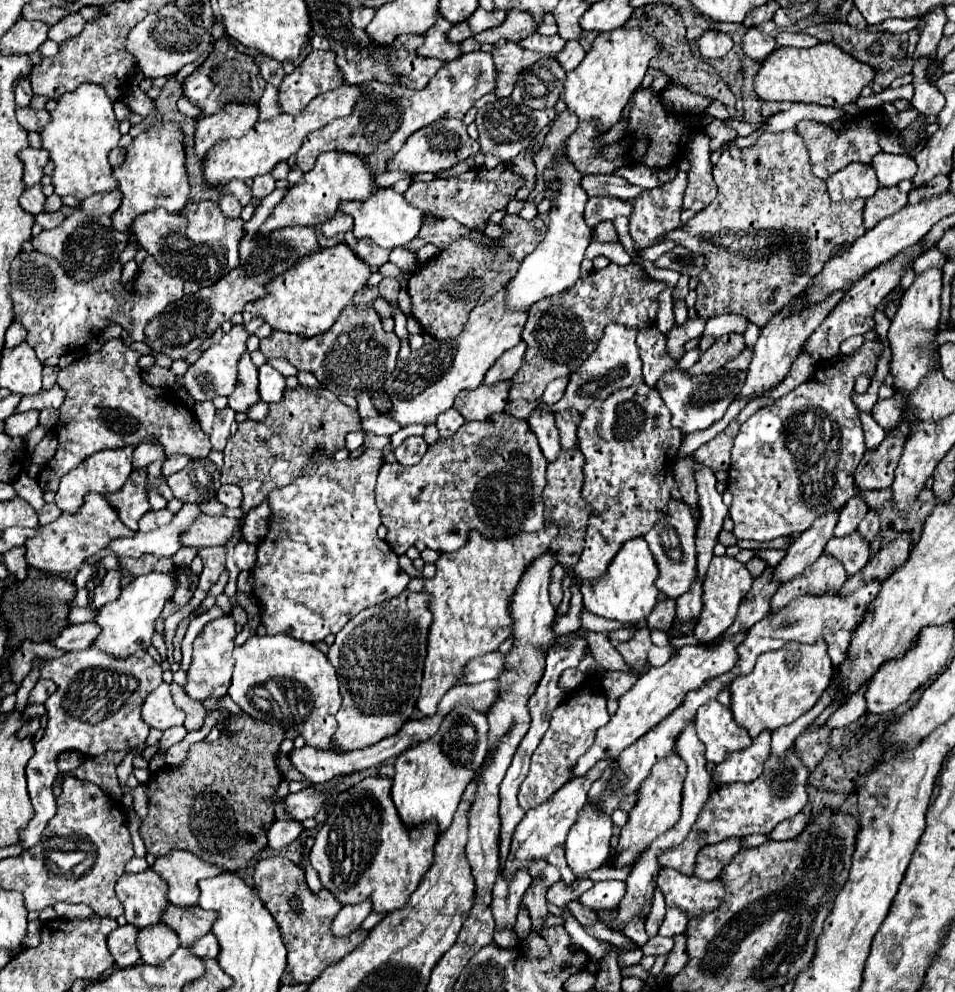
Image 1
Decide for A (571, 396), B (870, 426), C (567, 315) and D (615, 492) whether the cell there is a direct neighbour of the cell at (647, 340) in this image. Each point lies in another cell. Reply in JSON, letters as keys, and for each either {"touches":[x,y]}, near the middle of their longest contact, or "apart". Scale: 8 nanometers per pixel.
{"A":{"touches":[639,357]},"B":"apart","C":{"touches":[647,327]},"D":{"touches":[649,386]}}

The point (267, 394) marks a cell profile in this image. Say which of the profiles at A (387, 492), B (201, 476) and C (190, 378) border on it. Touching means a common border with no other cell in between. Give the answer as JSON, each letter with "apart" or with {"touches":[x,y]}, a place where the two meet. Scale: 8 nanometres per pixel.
{"A":"apart","B":"apart","C":"apart"}

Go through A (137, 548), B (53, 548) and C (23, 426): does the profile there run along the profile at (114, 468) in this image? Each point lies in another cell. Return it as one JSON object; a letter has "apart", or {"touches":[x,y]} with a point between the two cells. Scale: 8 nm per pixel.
{"A":"apart","B":{"touches":[83,502]},"C":"apart"}

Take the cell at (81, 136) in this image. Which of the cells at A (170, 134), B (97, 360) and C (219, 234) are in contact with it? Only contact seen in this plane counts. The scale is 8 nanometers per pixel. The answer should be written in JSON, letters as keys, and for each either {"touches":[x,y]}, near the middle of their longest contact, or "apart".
{"A":{"touches":[115,177]},"B":"apart","C":"apart"}

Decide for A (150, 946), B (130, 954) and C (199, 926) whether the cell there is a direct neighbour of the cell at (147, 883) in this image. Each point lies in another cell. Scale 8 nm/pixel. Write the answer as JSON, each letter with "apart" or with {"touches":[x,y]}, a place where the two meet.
{"A":{"touches":[149,925]},"B":{"touches":[133,926]},"C":{"touches":[163,912]}}

